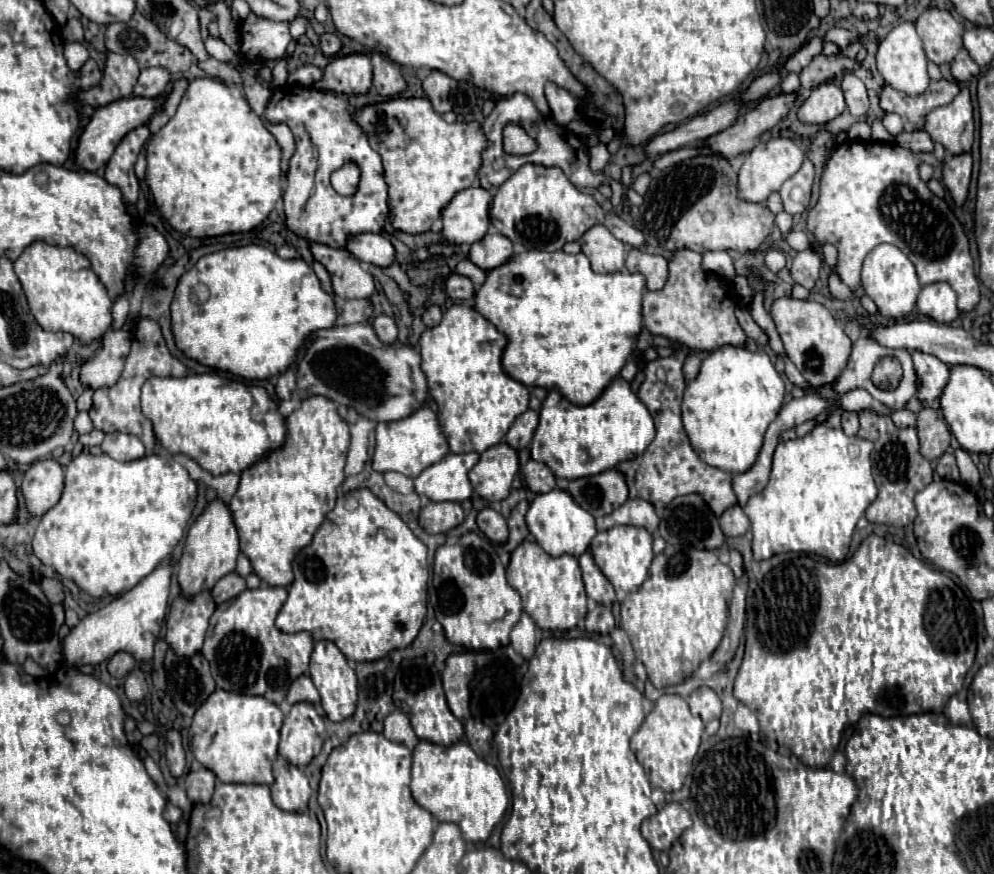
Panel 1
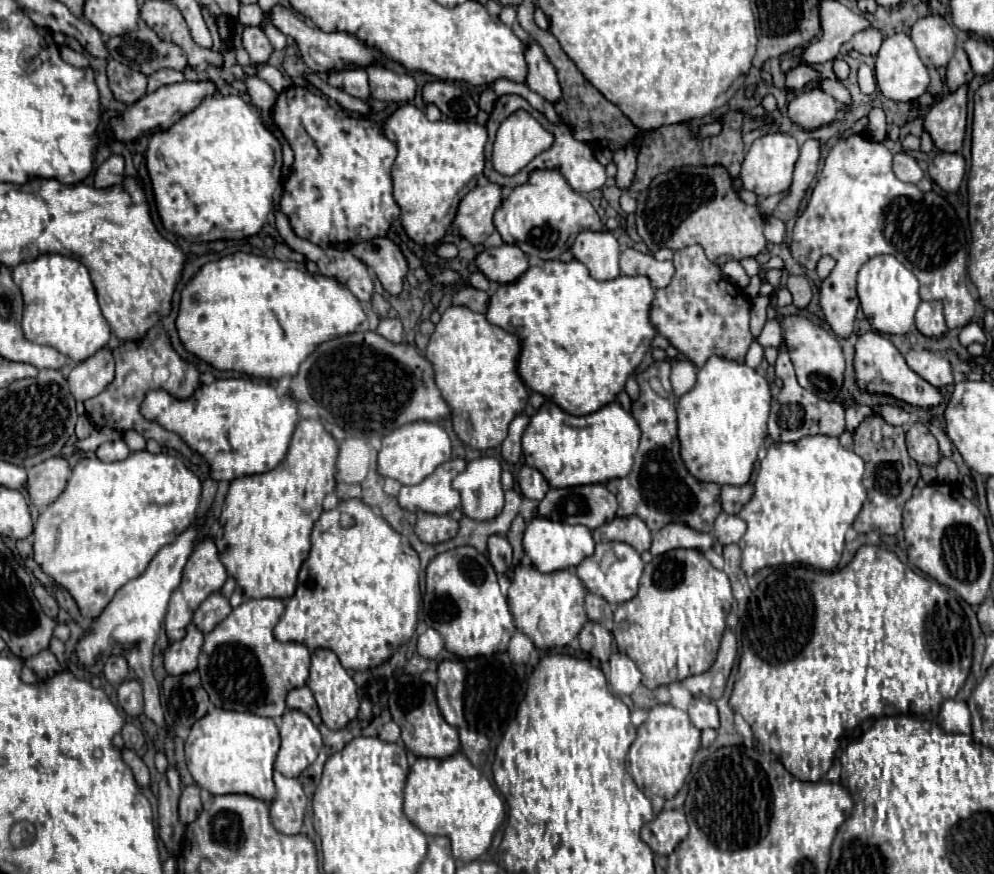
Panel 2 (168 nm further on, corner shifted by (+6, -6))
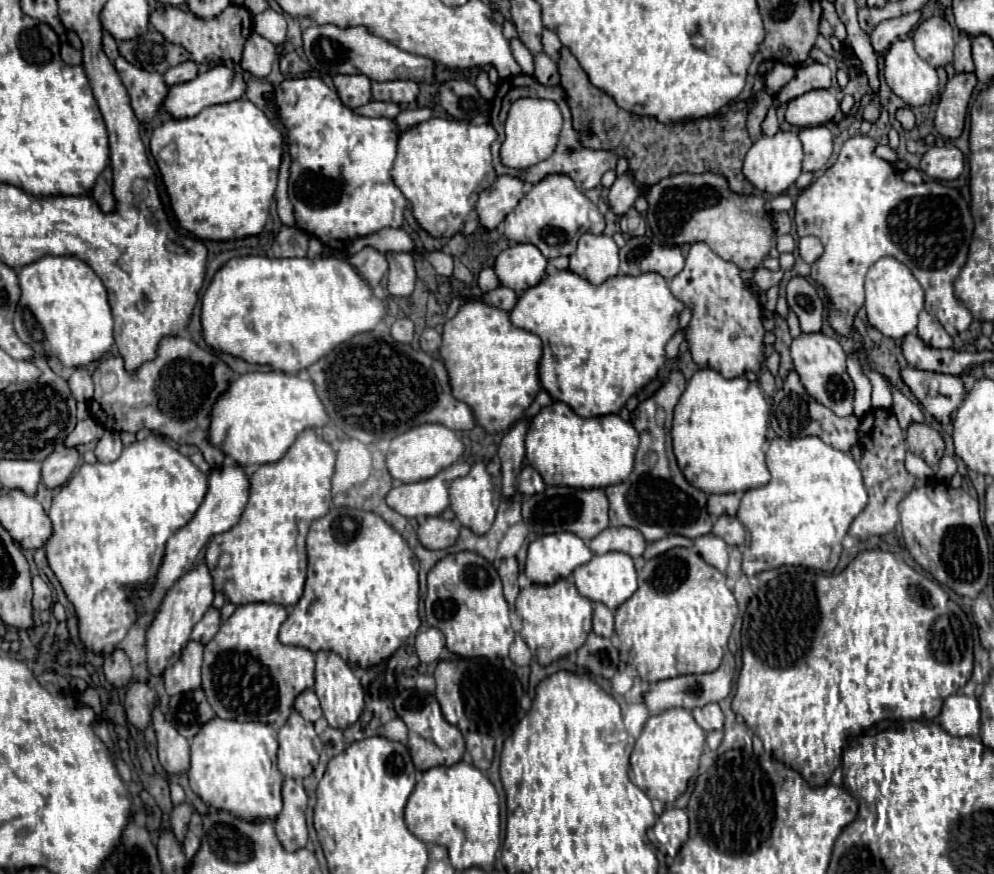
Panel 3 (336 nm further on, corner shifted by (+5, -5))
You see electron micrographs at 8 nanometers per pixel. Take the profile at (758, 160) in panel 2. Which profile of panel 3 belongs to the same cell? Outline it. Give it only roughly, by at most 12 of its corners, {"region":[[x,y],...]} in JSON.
{"region":[[794,132],[760,136],[744,158],[758,192],[778,196],[802,172]]}

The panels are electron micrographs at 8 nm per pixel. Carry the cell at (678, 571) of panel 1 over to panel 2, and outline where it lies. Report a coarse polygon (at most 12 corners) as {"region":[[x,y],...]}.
{"region":[[695,549],[645,565],[613,637],[657,689],[713,665],[729,577]]}

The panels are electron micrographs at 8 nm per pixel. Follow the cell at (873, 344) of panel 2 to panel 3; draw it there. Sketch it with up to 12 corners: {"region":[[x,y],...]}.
{"region":[[906,366],[902,380],[940,424],[966,398],[960,376]]}

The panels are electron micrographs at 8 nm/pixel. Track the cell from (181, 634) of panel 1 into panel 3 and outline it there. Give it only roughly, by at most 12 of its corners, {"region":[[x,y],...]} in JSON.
{"region":[[188,642],[166,668],[170,696],[200,688],[202,644]]}

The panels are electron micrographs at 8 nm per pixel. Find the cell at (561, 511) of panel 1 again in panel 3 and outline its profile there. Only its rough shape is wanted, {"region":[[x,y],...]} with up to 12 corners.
{"region":[[572,532],[540,536],[528,546],[532,584],[570,578],[592,558]]}

